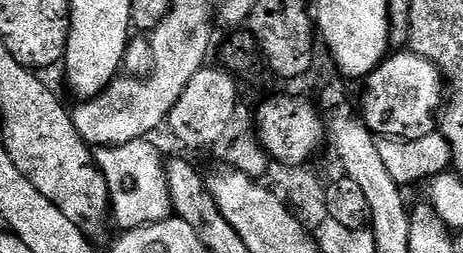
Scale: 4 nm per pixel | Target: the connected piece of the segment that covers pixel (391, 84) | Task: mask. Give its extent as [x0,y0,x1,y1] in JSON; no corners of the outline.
[362,50,446,140]

